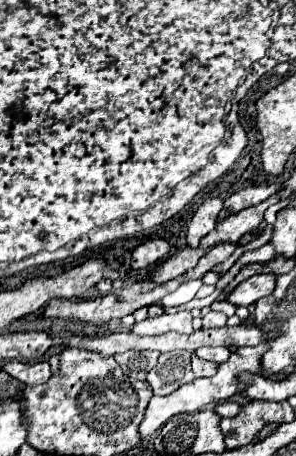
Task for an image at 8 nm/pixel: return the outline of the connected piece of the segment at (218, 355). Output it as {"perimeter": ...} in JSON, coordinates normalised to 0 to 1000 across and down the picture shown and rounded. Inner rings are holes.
{"perimeter":[[[669,763],[662,776],[669,776],[676,785],[696,785],[696,789],[716,789],[716,794],[750,798],[750,794],[770,789],[777,768],[770,768],[770,763]]]}

